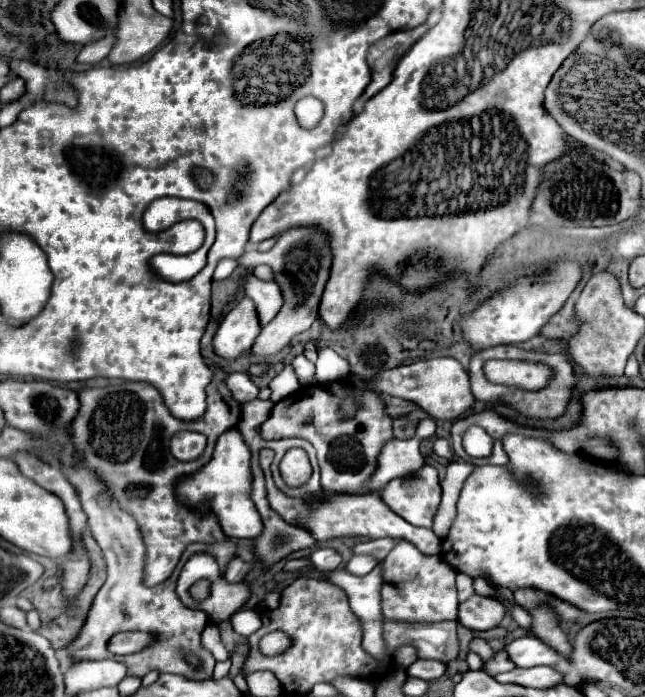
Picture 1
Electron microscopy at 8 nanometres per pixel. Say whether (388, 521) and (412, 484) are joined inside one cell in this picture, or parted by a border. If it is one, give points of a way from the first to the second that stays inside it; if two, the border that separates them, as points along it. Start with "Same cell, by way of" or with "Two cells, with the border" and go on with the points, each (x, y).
Two cells, with the border (378, 493), (383, 503), (393, 513), (405, 519), (407, 523), (412, 523), (417, 527), (432, 528)

